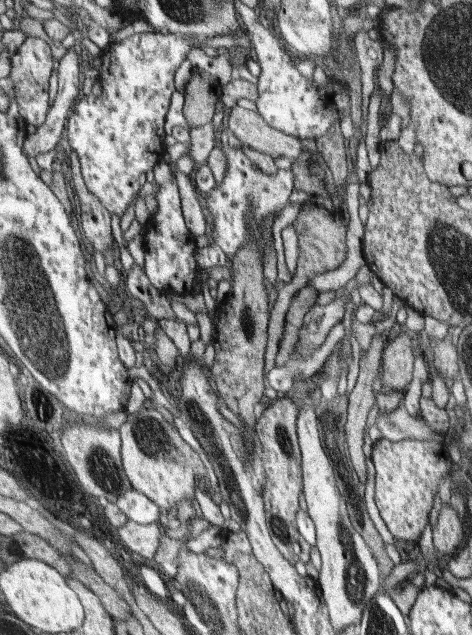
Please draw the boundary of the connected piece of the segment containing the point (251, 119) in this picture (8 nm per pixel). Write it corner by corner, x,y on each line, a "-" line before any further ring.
235,105
230,112
228,124
228,130
233,132
243,145
274,159
284,157
292,162
302,154
300,139
272,128
256,111

